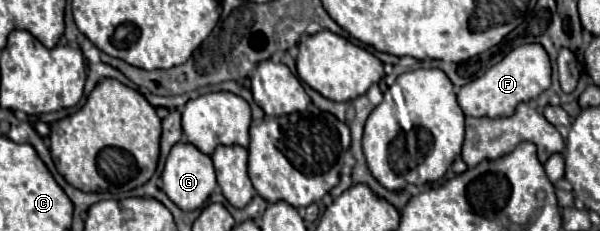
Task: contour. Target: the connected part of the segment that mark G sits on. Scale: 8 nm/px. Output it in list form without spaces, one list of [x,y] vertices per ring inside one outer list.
[[[178,142],[172,146],[172,150],[168,154],[168,160],[166,160],[166,166],[162,172],[162,182],[164,182],[164,192],[168,194],[168,198],[178,208],[188,212],[188,210],[200,208],[208,200],[208,196],[216,188],[216,172],[214,172],[214,166],[212,166],[212,160],[208,154],[202,154],[192,144]]]

